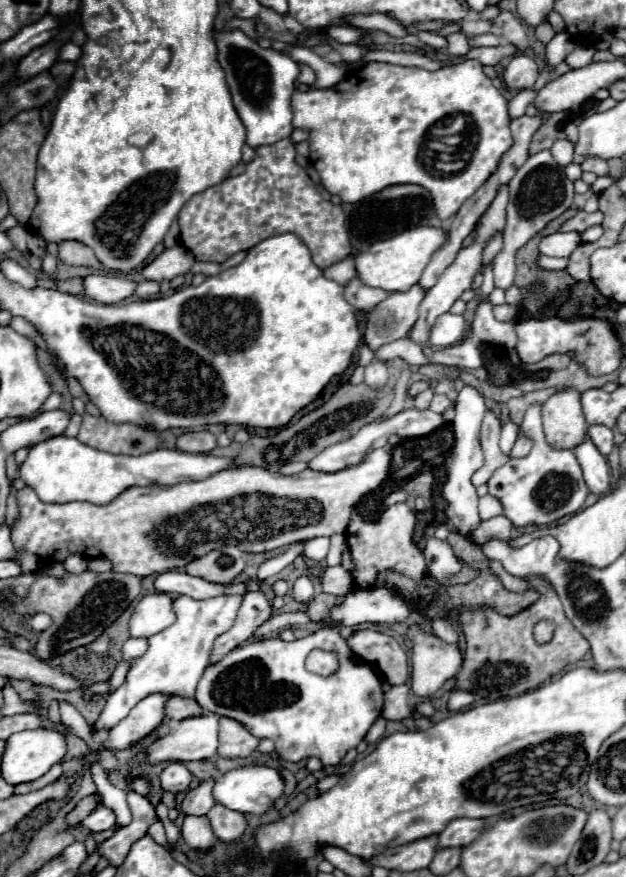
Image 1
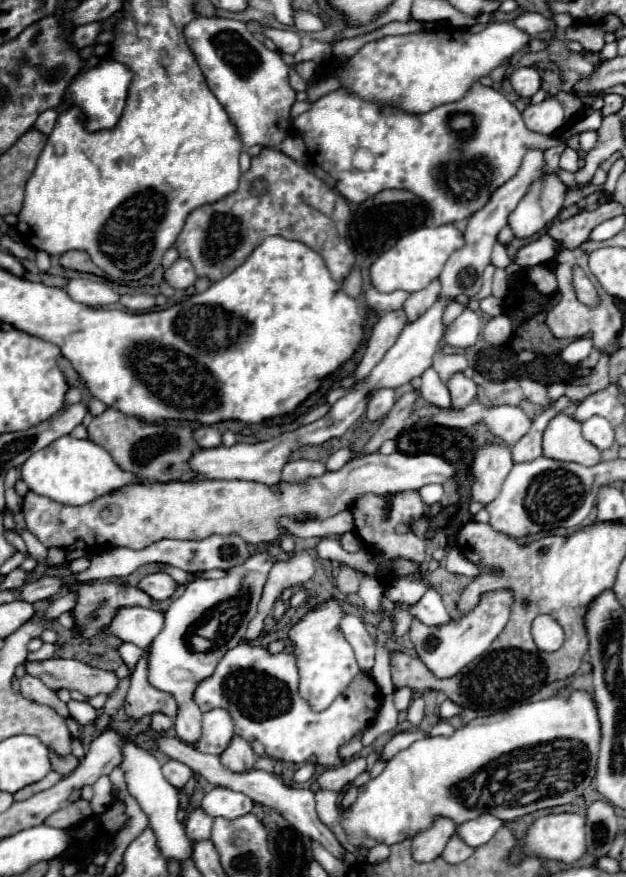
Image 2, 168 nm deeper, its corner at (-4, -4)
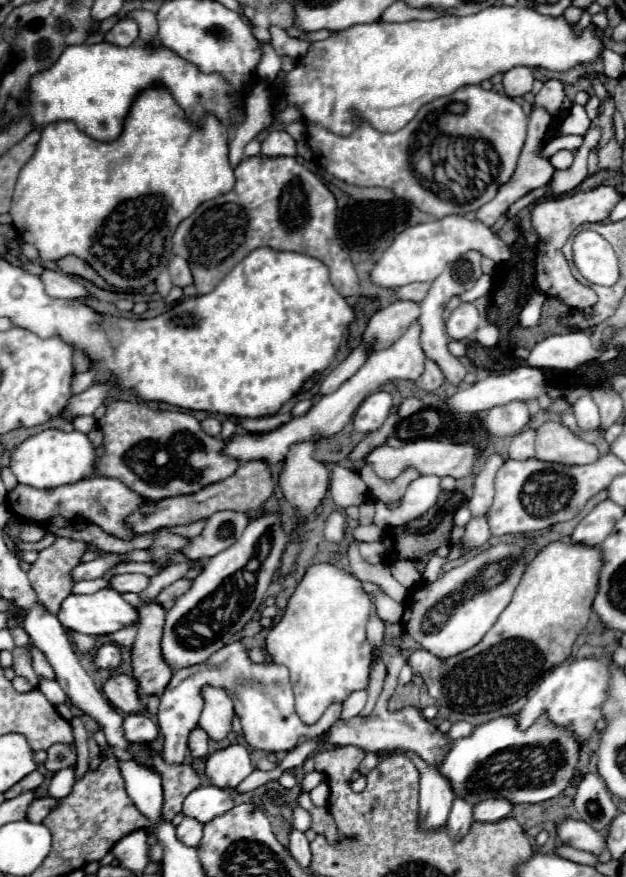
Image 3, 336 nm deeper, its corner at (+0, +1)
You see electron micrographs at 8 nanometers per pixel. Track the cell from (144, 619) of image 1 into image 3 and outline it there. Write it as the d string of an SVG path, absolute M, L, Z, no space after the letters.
M102 588L94 594L70 594L58 612L58 620L66 630L80 632L80 634L90 634L90 636L104 636L112 634L120 628L126 628L128 624L138 620L138 612L112 588Z

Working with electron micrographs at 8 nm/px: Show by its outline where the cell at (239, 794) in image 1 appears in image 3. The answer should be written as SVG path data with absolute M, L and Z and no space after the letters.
M200 786L186 796L182 804L182 814L200 820L200 824L206 824L212 818L228 812L232 806L234 800L228 796L228 790L216 786Z

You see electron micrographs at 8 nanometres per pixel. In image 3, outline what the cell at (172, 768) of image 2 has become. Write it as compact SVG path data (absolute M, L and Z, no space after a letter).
M232 642L214 652L204 664L174 670L172 680L164 688L156 716L160 732L164 736L162 756L168 764L180 764L188 752L188 732L196 726L196 720L204 706L204 700L200 696L200 688L204 684L222 686L230 692L234 710L242 722L246 742L252 748L260 748L266 752L288 752L298 744L300 738L318 738L340 718L342 712L342 704L332 704L316 724L304 724L294 710L294 696L288 680L288 670L274 662L254 664L250 662L244 644Z

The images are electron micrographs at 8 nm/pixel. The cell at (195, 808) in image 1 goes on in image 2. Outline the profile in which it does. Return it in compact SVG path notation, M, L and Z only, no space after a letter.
M196 807L188 813L186 819L186 835L190 841L202 841L210 837L210 829L212 829L212 817L208 817L204 813L202 807Z

